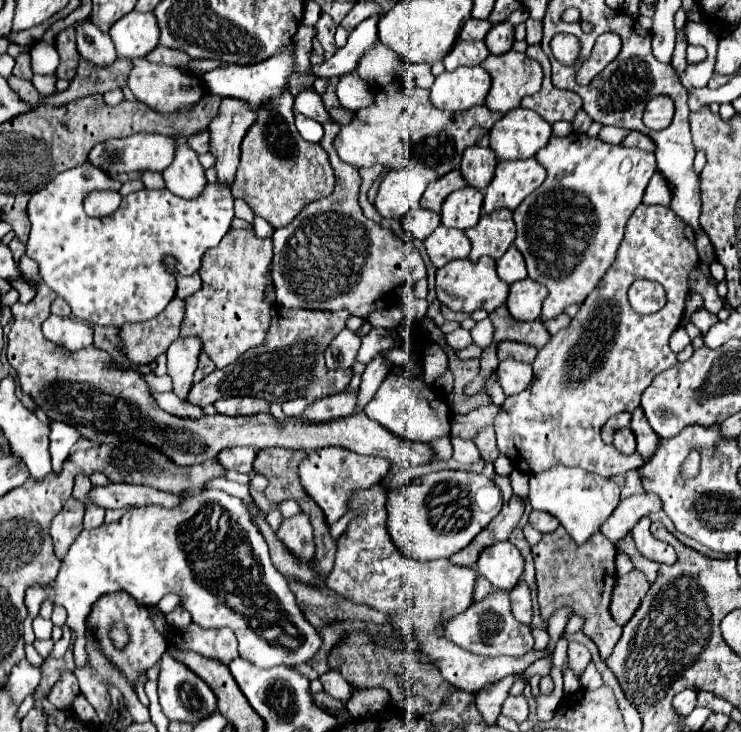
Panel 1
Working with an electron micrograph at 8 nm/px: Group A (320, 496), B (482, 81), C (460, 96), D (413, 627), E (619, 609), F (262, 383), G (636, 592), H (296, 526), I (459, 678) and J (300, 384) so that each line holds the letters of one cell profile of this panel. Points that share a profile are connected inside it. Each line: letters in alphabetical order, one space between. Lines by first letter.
A
B C
D I
E G
F J
H

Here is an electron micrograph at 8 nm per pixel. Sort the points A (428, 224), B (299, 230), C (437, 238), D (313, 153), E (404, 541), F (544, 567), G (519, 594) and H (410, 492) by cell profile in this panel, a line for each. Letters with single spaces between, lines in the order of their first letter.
A
B
C
D
E H
F
G

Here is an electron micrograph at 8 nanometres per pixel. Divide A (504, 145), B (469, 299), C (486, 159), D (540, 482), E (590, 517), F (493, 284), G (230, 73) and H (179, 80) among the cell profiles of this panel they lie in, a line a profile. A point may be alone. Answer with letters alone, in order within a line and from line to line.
A
B F
C
D E
G
H

